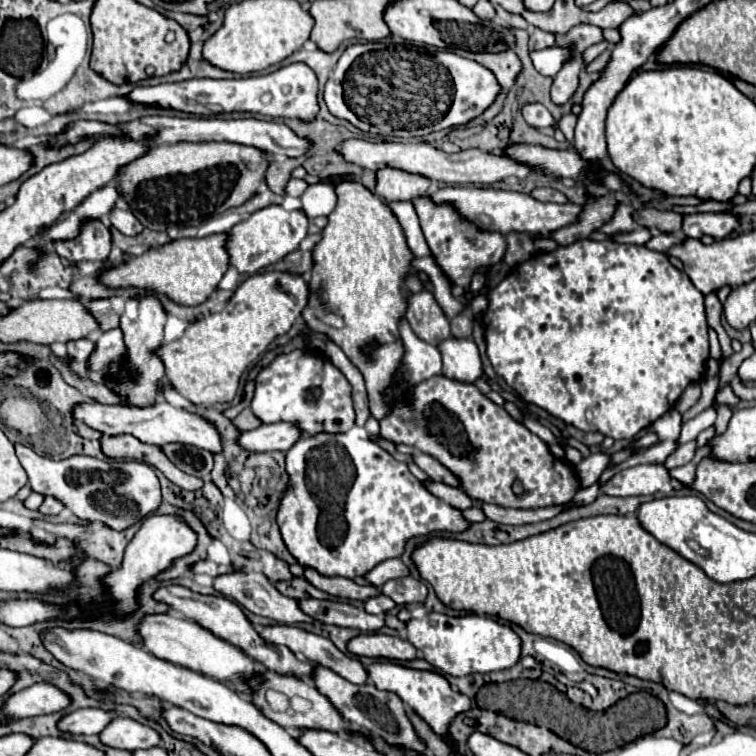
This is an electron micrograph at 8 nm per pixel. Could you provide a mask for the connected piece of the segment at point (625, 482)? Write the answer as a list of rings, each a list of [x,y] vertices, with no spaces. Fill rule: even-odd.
[[[644,464],[620,470],[608,482],[600,484],[600,492],[608,496],[650,496],[670,480],[664,464]]]

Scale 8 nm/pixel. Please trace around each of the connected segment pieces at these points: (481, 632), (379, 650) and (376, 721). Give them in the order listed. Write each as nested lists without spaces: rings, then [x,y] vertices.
[[[432,612],[426,618],[410,620],[408,640],[422,652],[424,660],[428,660],[434,668],[450,676],[508,670],[520,660],[520,652],[522,652],[522,642],[510,626],[478,614],[446,616]]]
[[[382,632],[356,636],[348,642],[348,650],[356,656],[386,658],[396,662],[408,662],[418,658],[418,650],[408,640],[402,640],[398,636],[386,636]]]
[[[316,666],[316,668],[318,668],[318,672],[314,674],[314,682],[316,682],[318,690],[324,696],[328,696],[330,702],[336,706],[336,710],[342,712],[342,716],[346,716],[358,730],[368,730],[372,736],[378,736],[386,744],[396,746],[396,748],[406,748],[406,750],[412,750],[418,754],[426,752],[426,744],[416,734],[412,722],[406,716],[406,708],[396,694],[378,690],[372,682],[368,682],[364,686],[356,686],[356,684],[344,680],[342,676],[334,674],[328,668],[322,668],[322,666]]]

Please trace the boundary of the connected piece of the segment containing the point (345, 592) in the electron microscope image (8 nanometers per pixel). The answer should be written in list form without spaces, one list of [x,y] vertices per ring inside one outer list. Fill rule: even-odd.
[[[304,568],[304,578],[318,590],[346,600],[368,600],[370,596],[378,594],[374,586],[360,586],[354,580],[340,578],[340,576],[322,576],[314,568]]]

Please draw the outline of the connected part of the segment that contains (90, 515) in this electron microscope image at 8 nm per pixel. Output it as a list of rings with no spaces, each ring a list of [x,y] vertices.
[[[16,444],[20,464],[24,466],[34,492],[54,496],[66,504],[72,514],[88,522],[104,522],[114,530],[124,530],[154,512],[160,504],[160,482],[154,470],[136,460],[102,462],[90,456],[70,456],[66,460],[48,460],[34,450]]]

